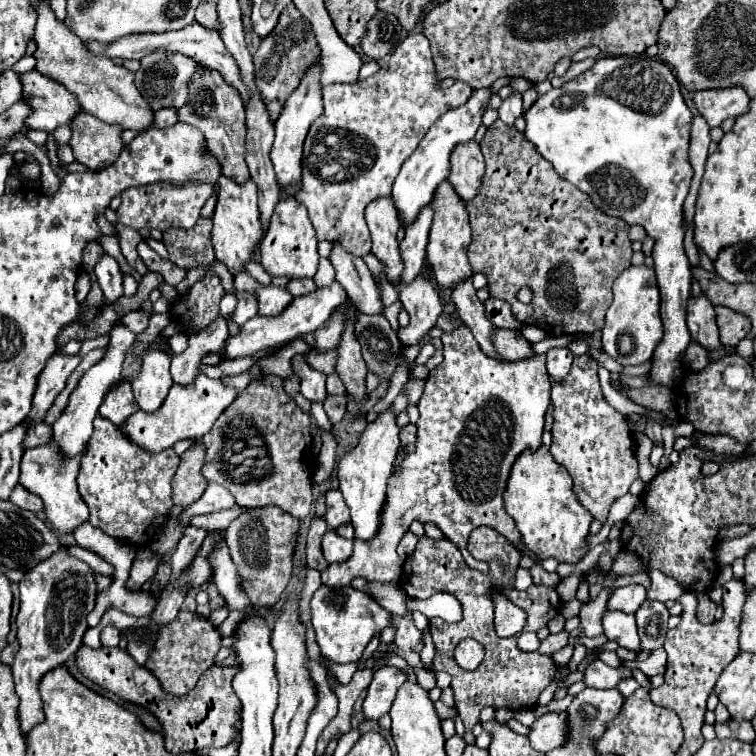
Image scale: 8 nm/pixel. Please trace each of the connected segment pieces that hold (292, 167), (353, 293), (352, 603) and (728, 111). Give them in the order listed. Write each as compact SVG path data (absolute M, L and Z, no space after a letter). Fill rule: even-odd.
M312 66L312 70L306 72L302 78L300 86L294 90L294 94L288 98L284 112L276 120L276 140L270 152L270 160L274 164L276 172L276 182L284 186L300 186L302 184L302 170L300 170L300 160L302 160L302 144L308 134L308 128L312 120L316 120L322 114L322 94L320 94L320 66Z
M334 244L330 262L336 268L336 280L344 286L344 290L348 292L348 298L356 304L358 312L382 316L384 304L380 298L380 290L364 260L346 252L340 244Z
M320 586L310 600L310 608L312 626L316 630L316 642L322 650L322 656L336 664L358 662L376 630L382 630L390 625L390 612L376 604L370 594L356 590L352 586L342 588Z
M740 88L700 90L694 94L694 106L710 128L720 126L726 118L740 116L748 110L748 94Z

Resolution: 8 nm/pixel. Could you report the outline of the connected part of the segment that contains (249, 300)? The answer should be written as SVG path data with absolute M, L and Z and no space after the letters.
M240 292L236 296L238 296L238 304L236 304L236 310L232 312L230 320L240 326L258 314L258 296L254 292Z

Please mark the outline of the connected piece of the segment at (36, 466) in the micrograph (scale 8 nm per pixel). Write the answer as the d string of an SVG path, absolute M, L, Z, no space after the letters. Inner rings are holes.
M56 442L26 450L22 456L20 484L26 490L30 490L32 494L42 498L44 514L46 514L48 522L52 524L52 528L58 530L60 534L72 534L76 530L76 526L88 522L88 506L82 500L78 486L76 486L78 466L80 466L80 458L72 458L68 462L64 462L64 458L60 458L60 452L56 450Z

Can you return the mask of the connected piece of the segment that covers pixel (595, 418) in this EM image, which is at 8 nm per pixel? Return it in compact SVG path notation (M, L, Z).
M590 354L574 356L568 382L552 388L554 438L550 452L554 460L570 472L574 480L574 492L580 502L596 520L606 522L610 506L620 496L624 496L630 484L638 478L638 460L634 456L632 432L626 426L624 416L612 408L602 394L598 366L598 360L594 360Z

